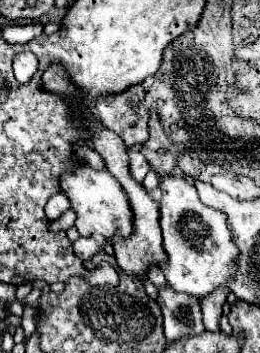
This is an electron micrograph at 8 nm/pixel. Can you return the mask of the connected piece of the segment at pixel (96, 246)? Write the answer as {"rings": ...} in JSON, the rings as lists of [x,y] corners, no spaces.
{"rings":[[[89,236],[89,238],[79,238],[77,242],[73,242],[73,248],[81,260],[91,260],[95,254],[103,252],[105,244],[107,240],[103,236]]]}

